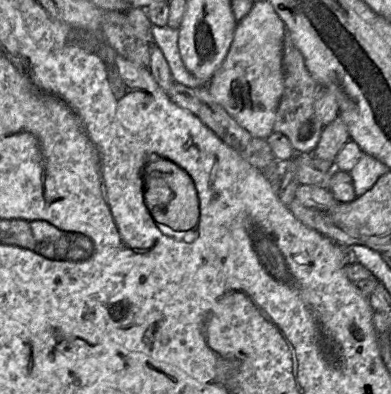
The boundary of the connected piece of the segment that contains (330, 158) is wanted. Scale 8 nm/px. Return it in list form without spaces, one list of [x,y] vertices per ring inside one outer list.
[[[337,116],[330,124],[323,128],[319,142],[313,150],[316,159],[334,163],[337,154],[350,140],[347,126]]]

